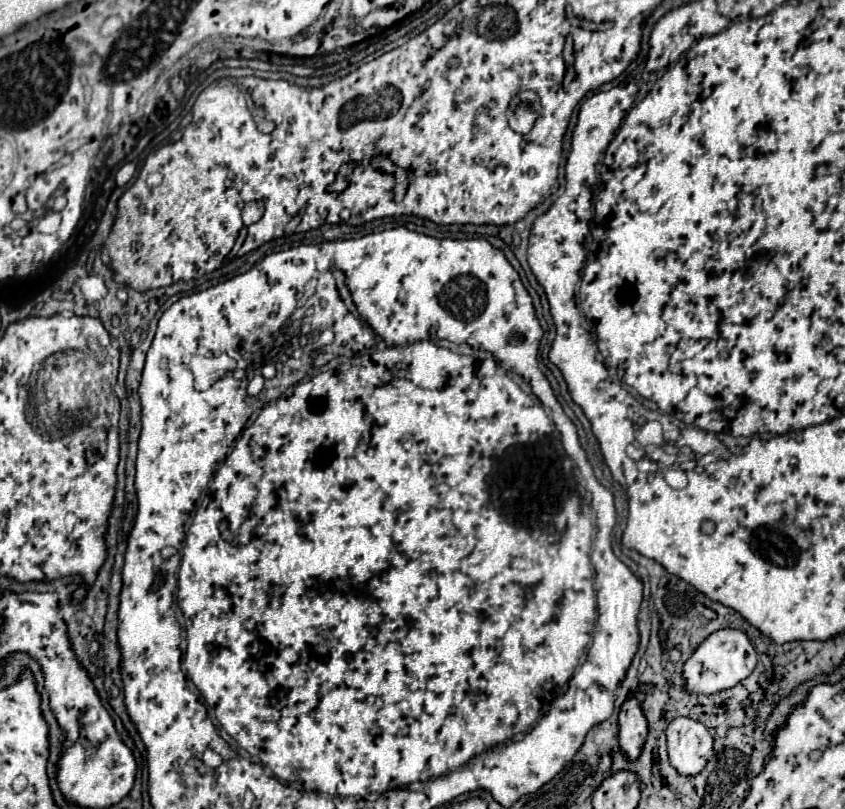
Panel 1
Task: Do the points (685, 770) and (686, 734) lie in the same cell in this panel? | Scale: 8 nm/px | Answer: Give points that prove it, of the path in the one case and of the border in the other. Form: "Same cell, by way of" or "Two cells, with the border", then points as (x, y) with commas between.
Same cell, by way of (688, 752)

